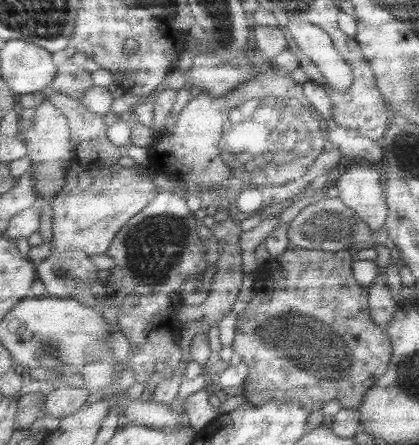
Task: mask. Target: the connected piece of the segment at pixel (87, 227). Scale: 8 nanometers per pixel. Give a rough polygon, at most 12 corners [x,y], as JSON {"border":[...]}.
{"border":[[53,90],[73,166],[53,202],[53,254],[107,254],[161,194],[119,166],[107,118]]}

